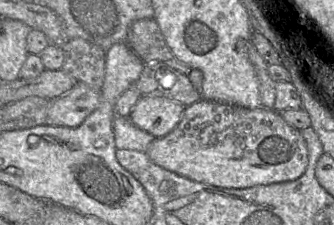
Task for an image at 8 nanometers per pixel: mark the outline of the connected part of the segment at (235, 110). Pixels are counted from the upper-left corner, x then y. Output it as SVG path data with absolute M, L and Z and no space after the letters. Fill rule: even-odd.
M200 99L185 107L178 125L166 136L154 139L146 154L156 165L190 180L220 188L249 188L256 185L293 181L308 165L307 144L301 132L288 124L281 112L263 106L248 109Z

